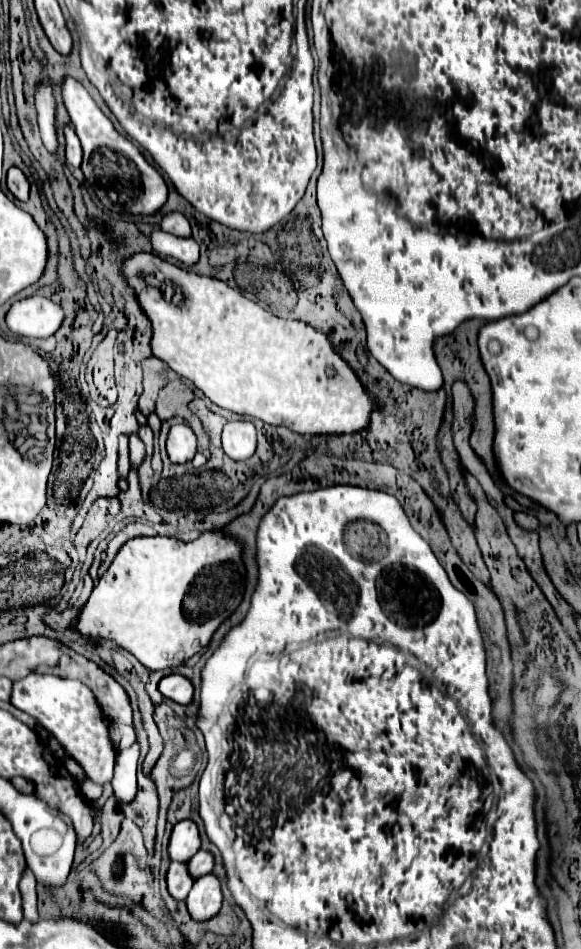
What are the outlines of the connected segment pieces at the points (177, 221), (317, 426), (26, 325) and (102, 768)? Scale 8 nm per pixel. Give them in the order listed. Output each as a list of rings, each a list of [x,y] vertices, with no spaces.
[[[179,211],[165,213],[163,219],[161,219],[161,227],[167,229],[169,233],[173,233],[173,235],[179,235],[179,237],[189,237],[191,235],[189,221]]]
[[[139,253],[127,259],[123,273],[129,285],[135,287],[141,307],[153,323],[153,355],[163,359],[177,375],[193,381],[215,405],[237,415],[261,419],[273,427],[285,425],[299,435],[353,435],[369,427],[371,413],[379,405],[371,401],[355,371],[347,367],[321,331],[303,321],[275,317],[227,283],[183,271],[151,253]]]
[[[39,295],[13,303],[7,313],[9,329],[21,337],[51,337],[59,331],[63,319],[61,305]]]
[[[31,673],[13,683],[11,703],[31,715],[41,727],[45,727],[59,743],[69,757],[73,757],[85,771],[87,779],[95,785],[109,785],[115,769],[115,747],[109,733],[109,719],[105,717],[99,701],[87,685],[77,679],[63,679],[57,675],[39,675]]]

